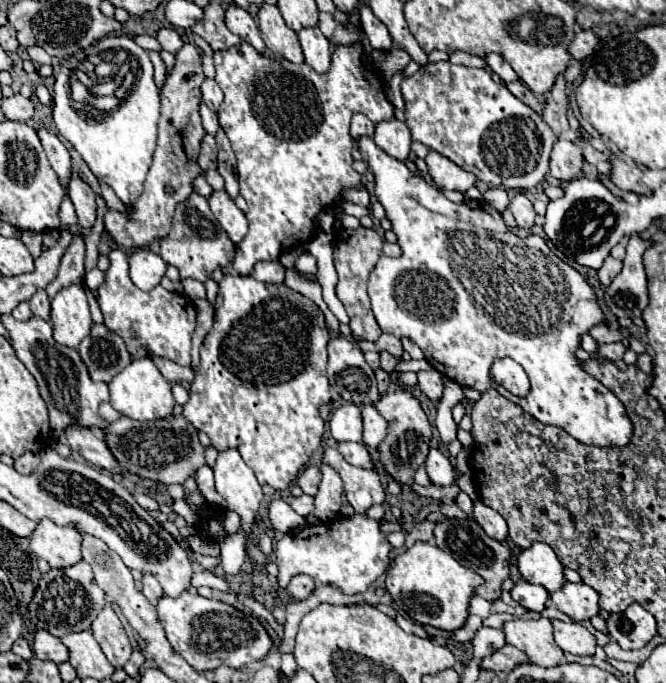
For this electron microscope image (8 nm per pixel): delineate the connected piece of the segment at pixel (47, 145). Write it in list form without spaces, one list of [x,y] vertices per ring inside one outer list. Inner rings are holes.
[[[40,128],[38,136],[42,140],[42,146],[44,146],[46,154],[48,154],[48,160],[52,164],[54,172],[58,174],[62,186],[66,186],[66,182],[68,182],[68,178],[72,174],[72,162],[70,162],[70,154],[68,154],[66,146],[60,142],[58,134],[54,134],[48,128]]]

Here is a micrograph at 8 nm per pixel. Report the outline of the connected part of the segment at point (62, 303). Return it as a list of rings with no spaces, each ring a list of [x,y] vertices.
[[[82,286],[62,288],[52,298],[50,322],[54,328],[54,340],[68,348],[78,348],[84,336],[92,328],[86,292]]]

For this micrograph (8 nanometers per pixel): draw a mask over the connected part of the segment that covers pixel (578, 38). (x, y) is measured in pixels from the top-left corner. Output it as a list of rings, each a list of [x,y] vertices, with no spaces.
[[[578,30],[572,44],[568,46],[568,52],[574,60],[584,60],[596,46],[598,38],[590,30]]]

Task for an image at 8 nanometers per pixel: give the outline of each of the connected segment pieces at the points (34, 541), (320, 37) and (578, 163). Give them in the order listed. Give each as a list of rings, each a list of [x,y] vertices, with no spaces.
[[[44,518],[30,536],[30,548],[52,568],[68,568],[82,560],[82,532],[76,526],[58,526]]]
[[[318,26],[314,28],[302,28],[298,32],[298,40],[304,50],[306,62],[316,70],[316,72],[328,72],[330,68],[330,40],[320,32]]]
[[[558,138],[554,142],[552,158],[550,158],[550,174],[558,180],[574,180],[582,174],[582,148],[578,142],[570,142],[566,138]]]

